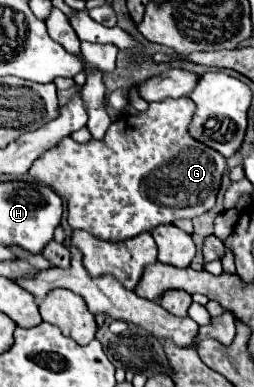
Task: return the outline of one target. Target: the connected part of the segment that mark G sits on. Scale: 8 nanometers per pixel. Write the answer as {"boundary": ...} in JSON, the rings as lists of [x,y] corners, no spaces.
{"boundary":[[[185,97],[149,103],[149,109],[145,113],[139,113],[135,117],[119,117],[119,121],[109,127],[103,141],[91,139],[89,143],[77,143],[71,137],[61,139],[53,149],[35,159],[29,175],[35,181],[53,187],[63,199],[67,199],[71,229],[83,229],[103,241],[123,241],[143,231],[151,231],[159,223],[199,217],[215,205],[221,175],[227,165],[225,157],[201,145],[187,133],[193,111],[193,101]]]}

